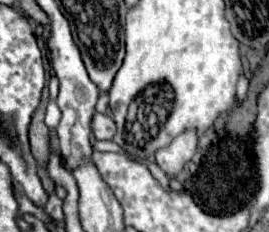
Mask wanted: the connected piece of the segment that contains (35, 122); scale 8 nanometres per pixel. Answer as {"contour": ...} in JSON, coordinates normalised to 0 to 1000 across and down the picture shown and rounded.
{"contour":[[[167,379],[160,397],[160,422],[152,422],[152,448],[138,457],[123,509],[115,509],[115,534],[108,534],[108,621],[115,621],[115,664],[130,672],[138,707],[152,724],[167,724],[167,698],[182,690],[182,552],[167,543],[160,526],[160,500],[167,500],[167,457],[182,440],[182,397]]]}

